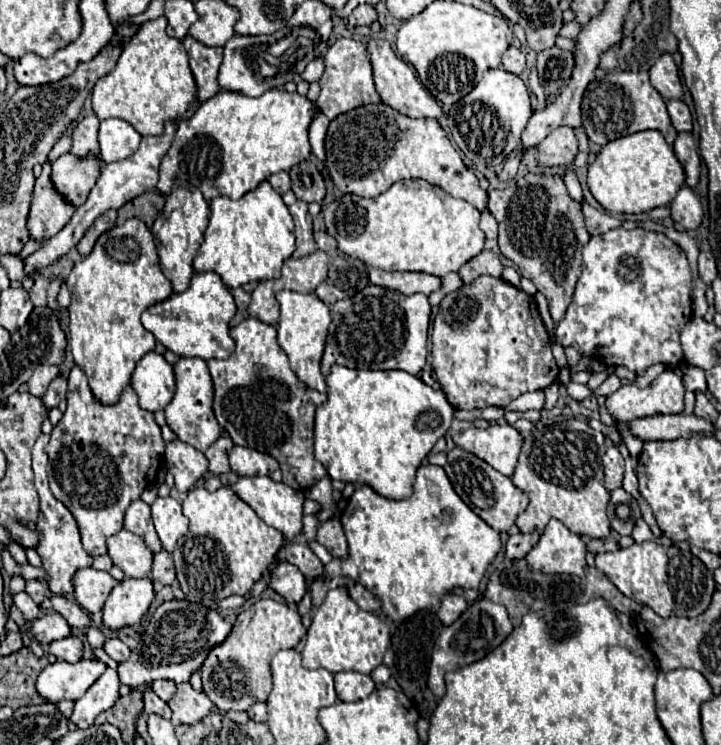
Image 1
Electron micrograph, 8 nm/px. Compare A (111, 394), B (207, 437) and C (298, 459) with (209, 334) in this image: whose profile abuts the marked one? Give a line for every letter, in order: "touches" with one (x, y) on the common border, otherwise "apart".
A: touches (146, 309)
B: touches (194, 357)
C: touches (233, 341)

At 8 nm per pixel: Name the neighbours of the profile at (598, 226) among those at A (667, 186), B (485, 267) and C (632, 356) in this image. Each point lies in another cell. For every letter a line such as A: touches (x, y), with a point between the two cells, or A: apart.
A: touches (611, 212)
B: apart
C: touches (606, 231)

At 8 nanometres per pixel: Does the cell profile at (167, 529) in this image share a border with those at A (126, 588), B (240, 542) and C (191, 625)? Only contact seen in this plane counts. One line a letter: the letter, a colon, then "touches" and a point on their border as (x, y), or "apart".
A: apart
B: touches (187, 526)
C: apart

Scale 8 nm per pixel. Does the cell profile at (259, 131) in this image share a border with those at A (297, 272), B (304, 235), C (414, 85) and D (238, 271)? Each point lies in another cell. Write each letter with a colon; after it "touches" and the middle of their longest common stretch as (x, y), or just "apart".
A: apart
B: apart
C: apart
D: touches (241, 196)

